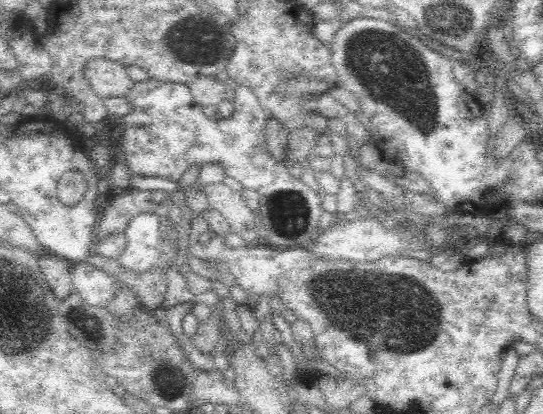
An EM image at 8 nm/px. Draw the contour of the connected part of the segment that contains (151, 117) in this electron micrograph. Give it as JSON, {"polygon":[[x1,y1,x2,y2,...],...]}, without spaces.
{"polygon":[[148,77,133,82,125,96,130,102,130,113,124,115,122,119,123,141,118,148,118,154,132,176,156,177,176,183,184,175,184,171,194,163,198,165,210,162,223,163,227,176,236,179,244,188,254,189,259,196,265,226,265,236,261,237,263,244,275,249,302,248,320,235,322,230,318,227,318,222,325,212,322,208,322,192,312,190,301,178,288,174,284,163,276,162,266,152,264,146,266,114,260,108,256,94,248,87,236,87,235,93,230,96,233,103,231,114,226,114,220,121,211,120,204,113,203,107,194,101,186,84,160,82]]}

